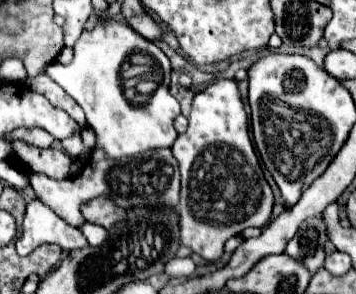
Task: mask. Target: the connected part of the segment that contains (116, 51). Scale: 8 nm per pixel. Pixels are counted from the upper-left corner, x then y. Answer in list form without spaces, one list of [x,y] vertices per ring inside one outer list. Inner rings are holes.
[[[107,21],[81,33],[79,43],[75,43],[73,61],[69,65],[55,61],[45,73],[83,107],[87,125],[95,131],[95,147],[79,155],[75,159],[77,163],[87,161],[95,149],[101,149],[111,159],[121,159],[151,149],[171,147],[177,139],[173,121],[181,115],[181,107],[169,93],[169,57],[153,41],[147,41],[125,23]],[[137,79],[161,79],[161,83],[153,93],[141,95],[135,93]]]

